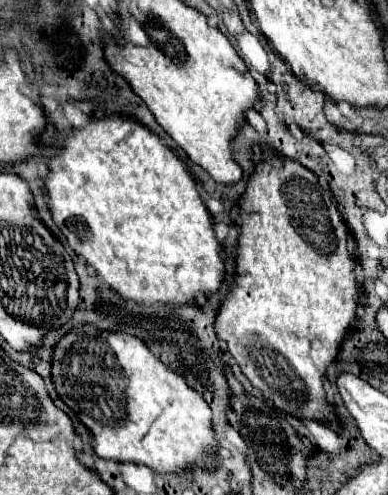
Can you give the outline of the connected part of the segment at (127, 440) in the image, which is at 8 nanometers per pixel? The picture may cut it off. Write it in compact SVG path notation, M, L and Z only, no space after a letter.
M83 323L73 327L53 345L51 357L51 381L77 419L89 429L93 451L103 459L117 463L141 463L155 473L179 473L183 475L185 465L213 459L215 433L211 427L211 409L205 399L171 367L159 361L147 345L125 331L103 331L95 325Z

